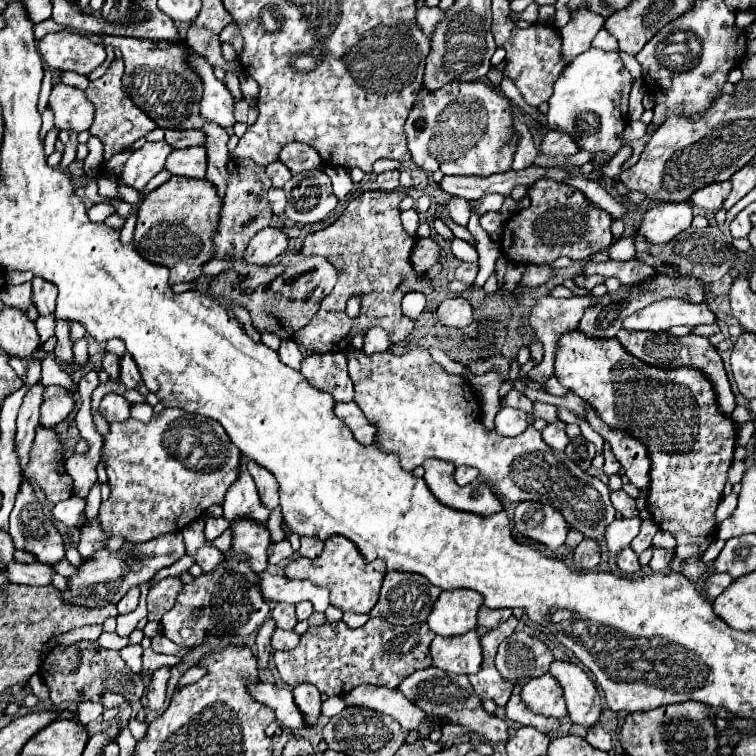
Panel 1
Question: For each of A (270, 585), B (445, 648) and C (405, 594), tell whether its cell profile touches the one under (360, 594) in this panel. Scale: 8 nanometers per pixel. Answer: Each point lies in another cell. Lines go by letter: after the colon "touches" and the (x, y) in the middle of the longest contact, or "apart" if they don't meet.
A: touches (313, 584)
B: apart
C: touches (379, 593)

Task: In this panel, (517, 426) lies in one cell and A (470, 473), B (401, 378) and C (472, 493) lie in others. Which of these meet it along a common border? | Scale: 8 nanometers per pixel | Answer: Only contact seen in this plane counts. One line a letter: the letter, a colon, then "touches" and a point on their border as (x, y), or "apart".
A: apart
B: touches (511, 436)
C: apart

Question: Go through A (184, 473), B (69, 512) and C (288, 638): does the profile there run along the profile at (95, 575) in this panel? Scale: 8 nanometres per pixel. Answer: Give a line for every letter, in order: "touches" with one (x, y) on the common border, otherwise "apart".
A: touches (152, 538)
B: apart
C: apart

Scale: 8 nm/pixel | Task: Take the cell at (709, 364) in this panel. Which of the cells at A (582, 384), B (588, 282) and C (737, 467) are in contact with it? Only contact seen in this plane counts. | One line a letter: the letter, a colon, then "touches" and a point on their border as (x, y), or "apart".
A: touches (676, 368)
B: apart
C: apart

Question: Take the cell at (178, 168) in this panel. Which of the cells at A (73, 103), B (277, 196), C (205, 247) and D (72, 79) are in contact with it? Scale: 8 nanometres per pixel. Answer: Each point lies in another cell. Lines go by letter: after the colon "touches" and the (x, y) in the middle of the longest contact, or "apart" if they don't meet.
A: apart
B: apart
C: touches (188, 177)
D: apart

